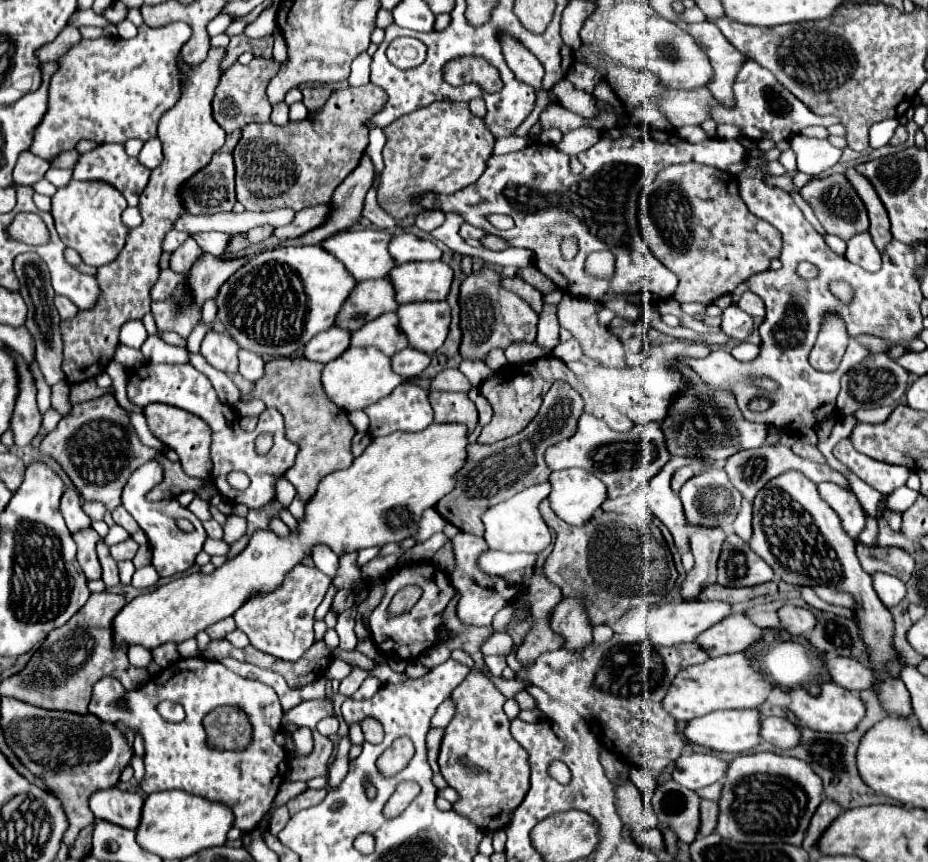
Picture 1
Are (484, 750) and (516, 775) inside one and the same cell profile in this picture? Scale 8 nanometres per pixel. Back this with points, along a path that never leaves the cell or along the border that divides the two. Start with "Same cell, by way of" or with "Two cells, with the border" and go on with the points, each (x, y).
Same cell, by way of (515, 775)

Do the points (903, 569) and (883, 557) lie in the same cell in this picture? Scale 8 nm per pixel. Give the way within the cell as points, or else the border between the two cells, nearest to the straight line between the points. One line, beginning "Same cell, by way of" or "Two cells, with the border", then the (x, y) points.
Same cell, by way of (894, 561)

